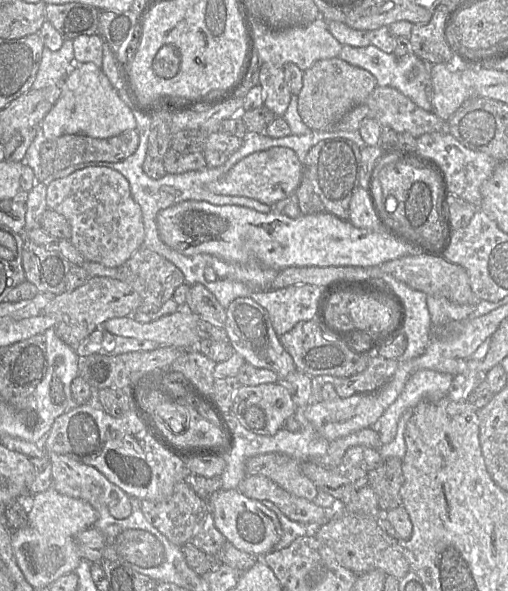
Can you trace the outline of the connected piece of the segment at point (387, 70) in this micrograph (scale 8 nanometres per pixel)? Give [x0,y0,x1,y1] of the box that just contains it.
[338,44,433,112]

